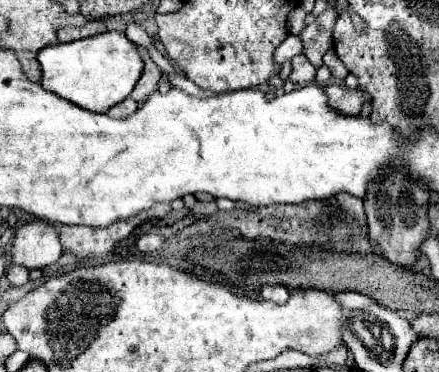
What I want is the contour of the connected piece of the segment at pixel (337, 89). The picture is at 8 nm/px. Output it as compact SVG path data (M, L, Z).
M328 84L324 86L324 92L328 96L328 102L334 110L340 110L342 114L358 114L364 104L364 94L362 90L352 90L348 86L338 86L338 84Z

